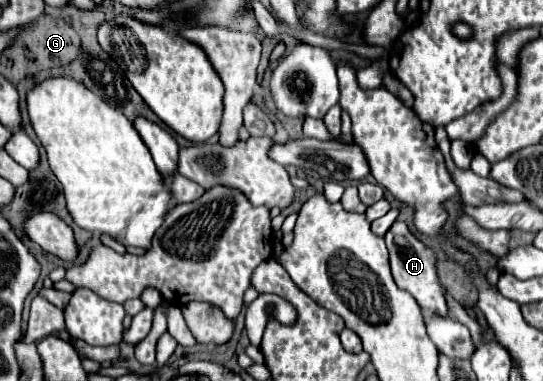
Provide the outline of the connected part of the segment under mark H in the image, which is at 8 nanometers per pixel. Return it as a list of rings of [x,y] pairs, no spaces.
[[[395,221],[393,227],[385,233],[385,243],[389,249],[389,261],[391,261],[391,273],[395,283],[411,293],[417,303],[421,305],[421,309],[427,315],[439,315],[439,317],[447,317],[447,303],[443,297],[443,287],[439,283],[437,271],[435,271],[435,255],[433,251],[429,251],[411,231],[403,221]]]

